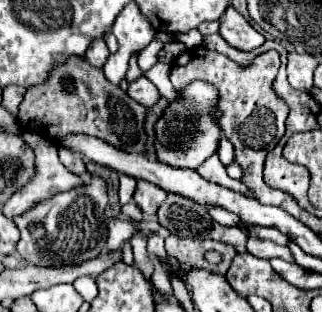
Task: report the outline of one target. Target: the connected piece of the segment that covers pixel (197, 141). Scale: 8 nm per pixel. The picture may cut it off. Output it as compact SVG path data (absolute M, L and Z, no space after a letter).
M204 81L190 83L182 93L180 101L176 105L170 105L164 117L156 123L156 155L162 163L170 163L174 167L190 167L196 169L200 163L204 163L218 147L220 141L220 127L210 115L210 109L216 101L216 87Z

